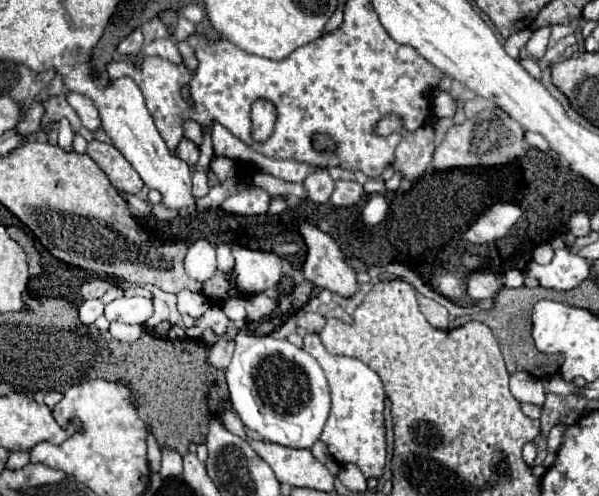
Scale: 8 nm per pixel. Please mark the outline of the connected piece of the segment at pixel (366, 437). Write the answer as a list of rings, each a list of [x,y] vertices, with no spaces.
[[[305,334],[303,348],[323,368],[331,392],[331,414],[321,432],[321,442],[325,442],[329,454],[337,460],[337,464],[355,464],[365,474],[365,478],[379,478],[383,474],[387,456],[383,416],[385,390],[381,378],[359,358],[331,356],[317,334]]]

